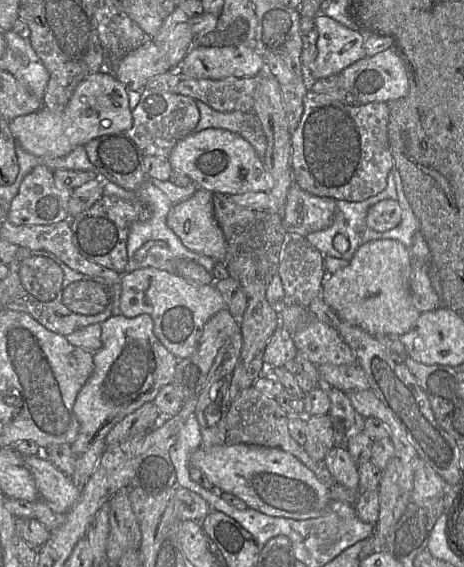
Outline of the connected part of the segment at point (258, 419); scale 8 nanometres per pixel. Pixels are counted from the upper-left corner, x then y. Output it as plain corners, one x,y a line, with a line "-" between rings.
250,386
242,390
226,409
226,442
279,448
293,454
308,469
316,472
319,463
311,458
289,433
288,415
275,397
268,396

